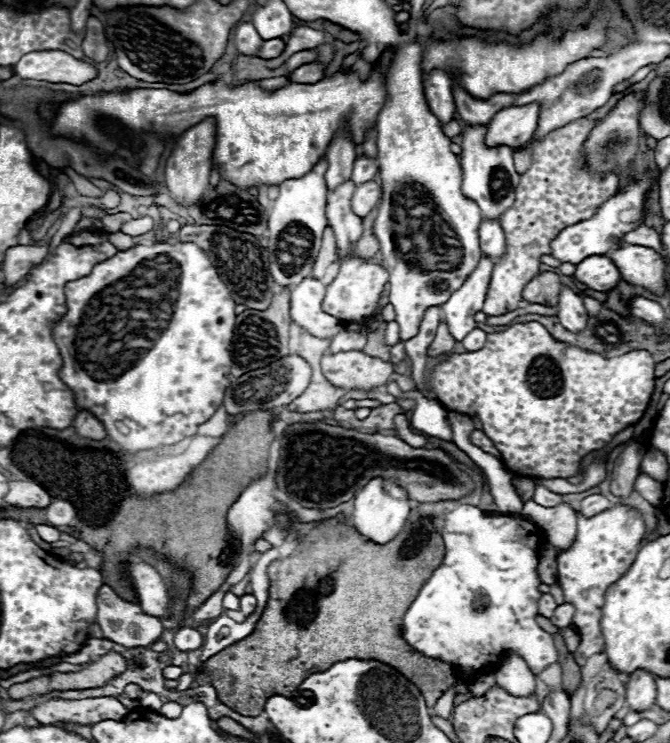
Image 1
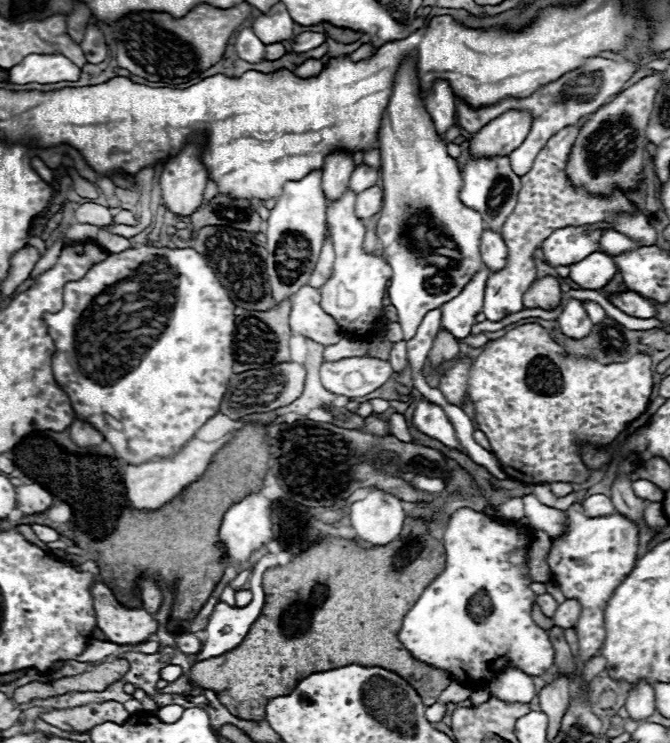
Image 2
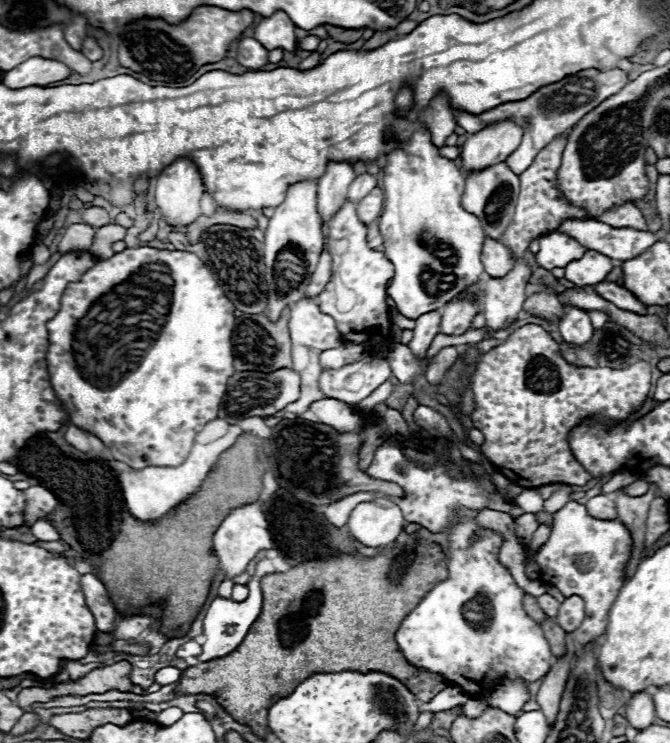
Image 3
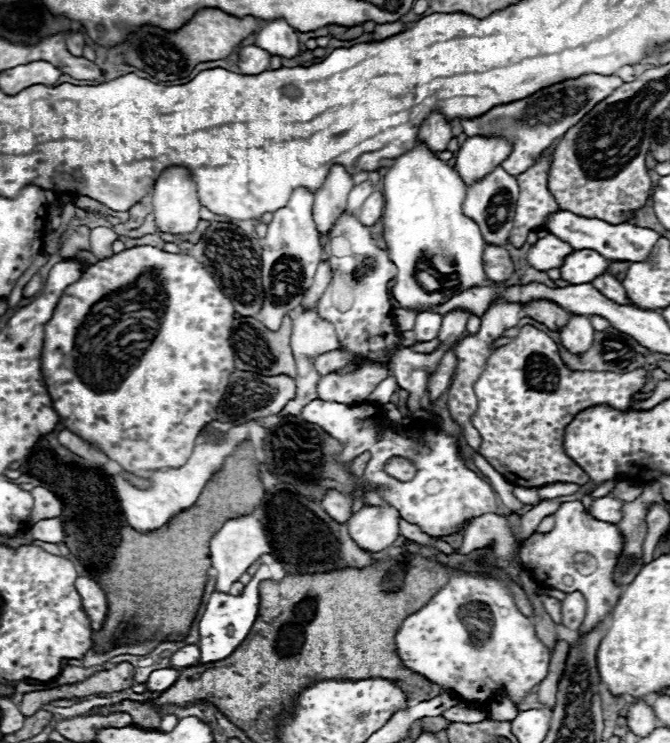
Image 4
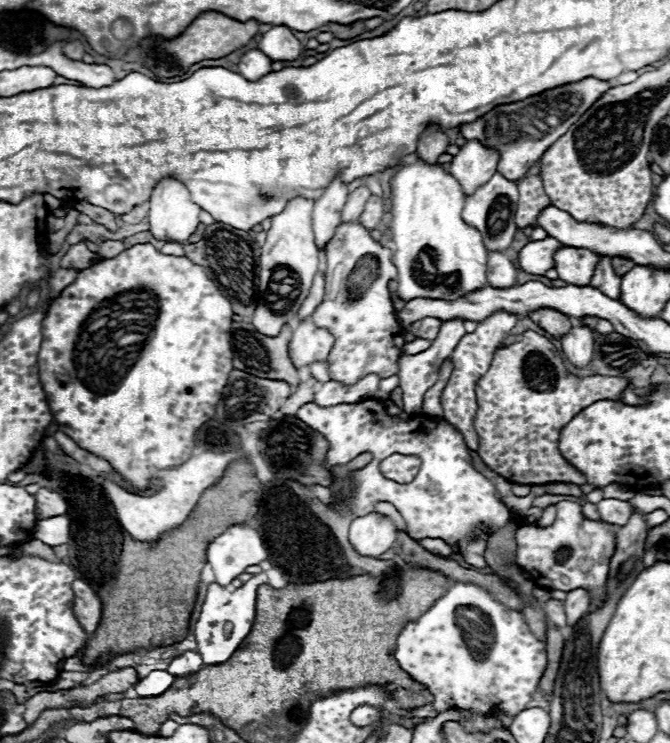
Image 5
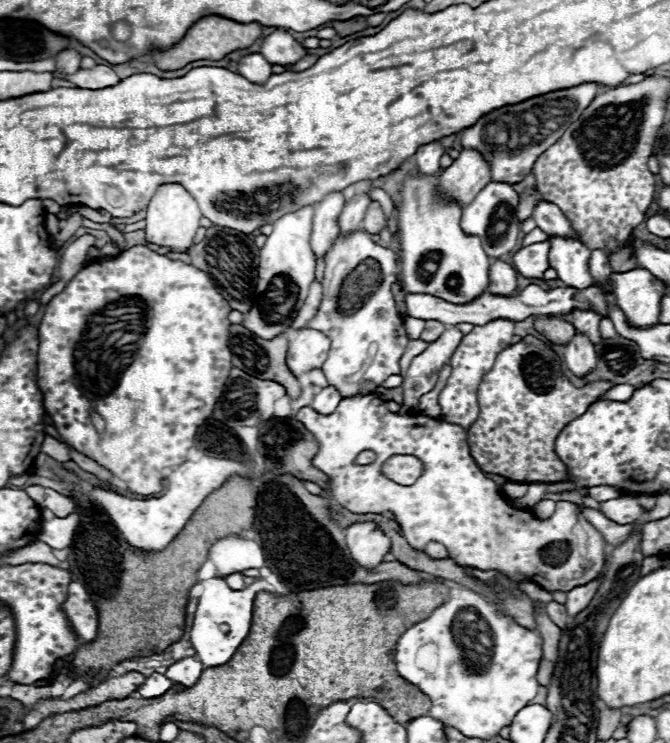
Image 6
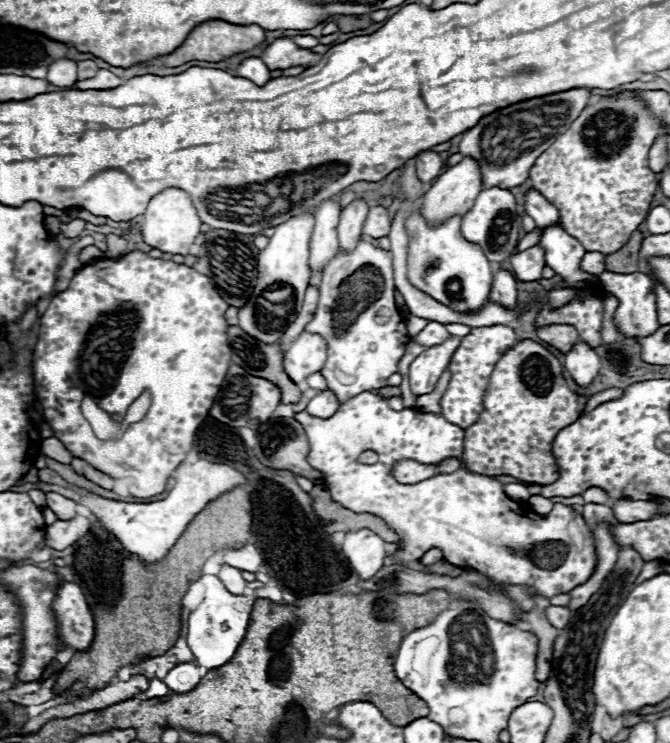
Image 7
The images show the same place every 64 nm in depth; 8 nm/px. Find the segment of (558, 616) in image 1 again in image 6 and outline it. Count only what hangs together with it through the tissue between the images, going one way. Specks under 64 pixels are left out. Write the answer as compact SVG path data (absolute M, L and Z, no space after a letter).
M600 580L570 590L570 592L568 592L568 600L566 600L566 604L564 604L564 606L566 606L566 612L568 612L570 616L580 614L580 612L592 602L592 598L594 598L598 586L600 586Z

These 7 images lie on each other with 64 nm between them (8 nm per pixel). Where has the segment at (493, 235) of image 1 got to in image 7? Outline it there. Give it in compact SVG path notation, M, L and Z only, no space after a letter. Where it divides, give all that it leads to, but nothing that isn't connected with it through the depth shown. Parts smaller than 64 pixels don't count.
M496 270L492 276L490 298L502 302L502 306L516 306L516 276L510 270Z

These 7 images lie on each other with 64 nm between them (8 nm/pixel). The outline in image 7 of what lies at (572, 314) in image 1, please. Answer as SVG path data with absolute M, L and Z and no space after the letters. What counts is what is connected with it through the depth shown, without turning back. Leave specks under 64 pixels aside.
M578 340L572 350L566 352L564 366L580 386L588 386L600 370L600 356L584 340Z

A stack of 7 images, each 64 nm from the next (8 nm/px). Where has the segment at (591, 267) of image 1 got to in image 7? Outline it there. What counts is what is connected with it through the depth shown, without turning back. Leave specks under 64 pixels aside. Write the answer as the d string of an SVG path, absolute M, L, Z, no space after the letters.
M550 226L542 230L542 240L538 242L540 246L546 246L546 264L566 280L568 286L590 286L596 284L598 278L594 274L588 274L580 268L580 262L586 254L584 246L566 234L558 226Z

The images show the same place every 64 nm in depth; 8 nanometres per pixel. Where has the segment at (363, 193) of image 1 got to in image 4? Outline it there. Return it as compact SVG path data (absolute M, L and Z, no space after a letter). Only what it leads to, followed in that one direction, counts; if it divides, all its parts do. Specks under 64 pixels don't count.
M374 190L370 194L370 198L366 198L366 202L362 204L360 208L360 214L358 214L358 220L364 224L364 226L372 226L380 220L384 212L384 196L382 196L382 190Z

